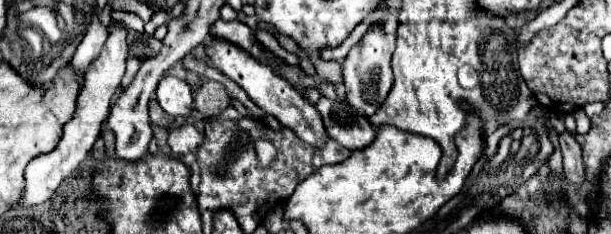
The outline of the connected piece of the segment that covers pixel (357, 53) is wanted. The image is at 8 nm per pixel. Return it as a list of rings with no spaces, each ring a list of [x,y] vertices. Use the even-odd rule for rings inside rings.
[[[379,28],[367,30],[361,40],[349,50],[343,62],[343,80],[345,80],[345,92],[347,92],[347,102],[361,110],[365,116],[371,116],[373,110],[377,110],[391,86],[393,86],[393,72],[391,72],[391,54],[395,50],[395,36],[385,34]]]

